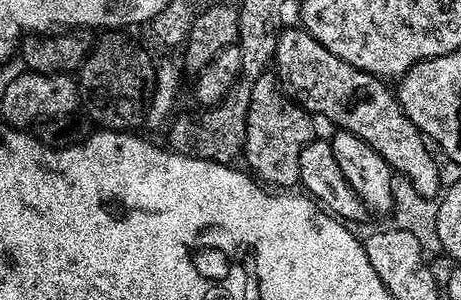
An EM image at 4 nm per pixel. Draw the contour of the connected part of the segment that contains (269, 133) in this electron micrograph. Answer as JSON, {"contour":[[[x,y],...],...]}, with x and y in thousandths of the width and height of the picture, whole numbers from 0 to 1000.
{"contour":[[[570,243],[549,287],[540,377],[531,397],[525,530],[538,540],[536,567],[566,613],[588,617],[599,630],[631,627],[625,623],[631,610],[649,613],[655,497],[681,460],[677,407],[681,407],[679,387],[649,343],[627,327],[588,247]]]}

